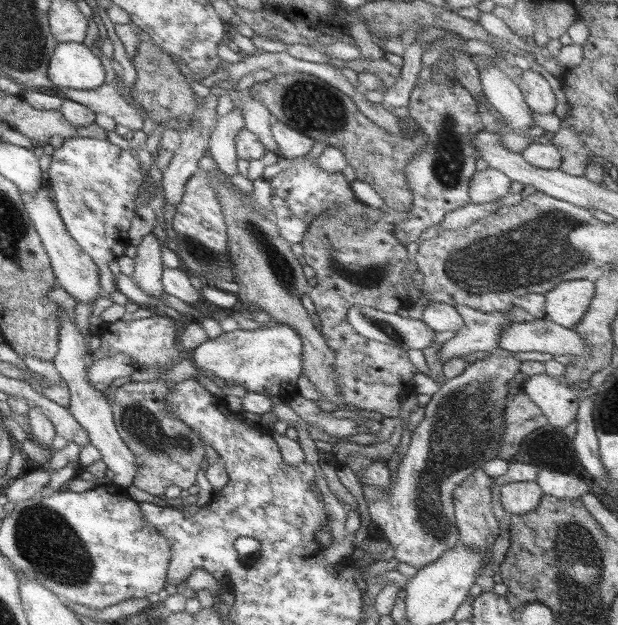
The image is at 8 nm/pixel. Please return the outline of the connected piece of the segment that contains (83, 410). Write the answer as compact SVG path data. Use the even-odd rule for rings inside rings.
M62 308L56 310L56 318L58 318L58 352L52 360L52 364L54 364L60 380L68 388L68 394L70 394L68 410L74 416L74 420L86 430L88 442L100 452L100 462L104 462L104 466L110 472L114 472L110 482L116 484L116 486L128 488L132 484L134 476L136 476L136 460L134 460L132 452L126 448L126 444L122 442L122 438L118 436L110 402L102 396L102 392L98 392L92 384L88 384L88 368L90 368L90 364L86 362L88 350L86 350L86 344L84 344L84 338L80 334L80 330L66 316L66 312Z

